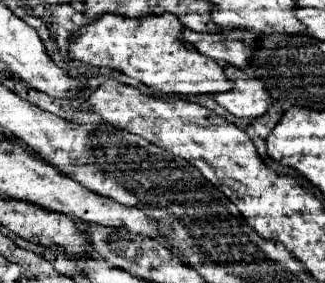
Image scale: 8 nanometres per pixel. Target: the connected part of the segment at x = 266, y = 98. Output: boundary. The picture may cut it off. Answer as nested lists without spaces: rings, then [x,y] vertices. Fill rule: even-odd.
[[[224,67],[224,73],[234,83],[232,91],[214,95],[216,103],[222,105],[236,117],[262,117],[270,109],[270,93],[258,79],[250,79],[242,69]]]

